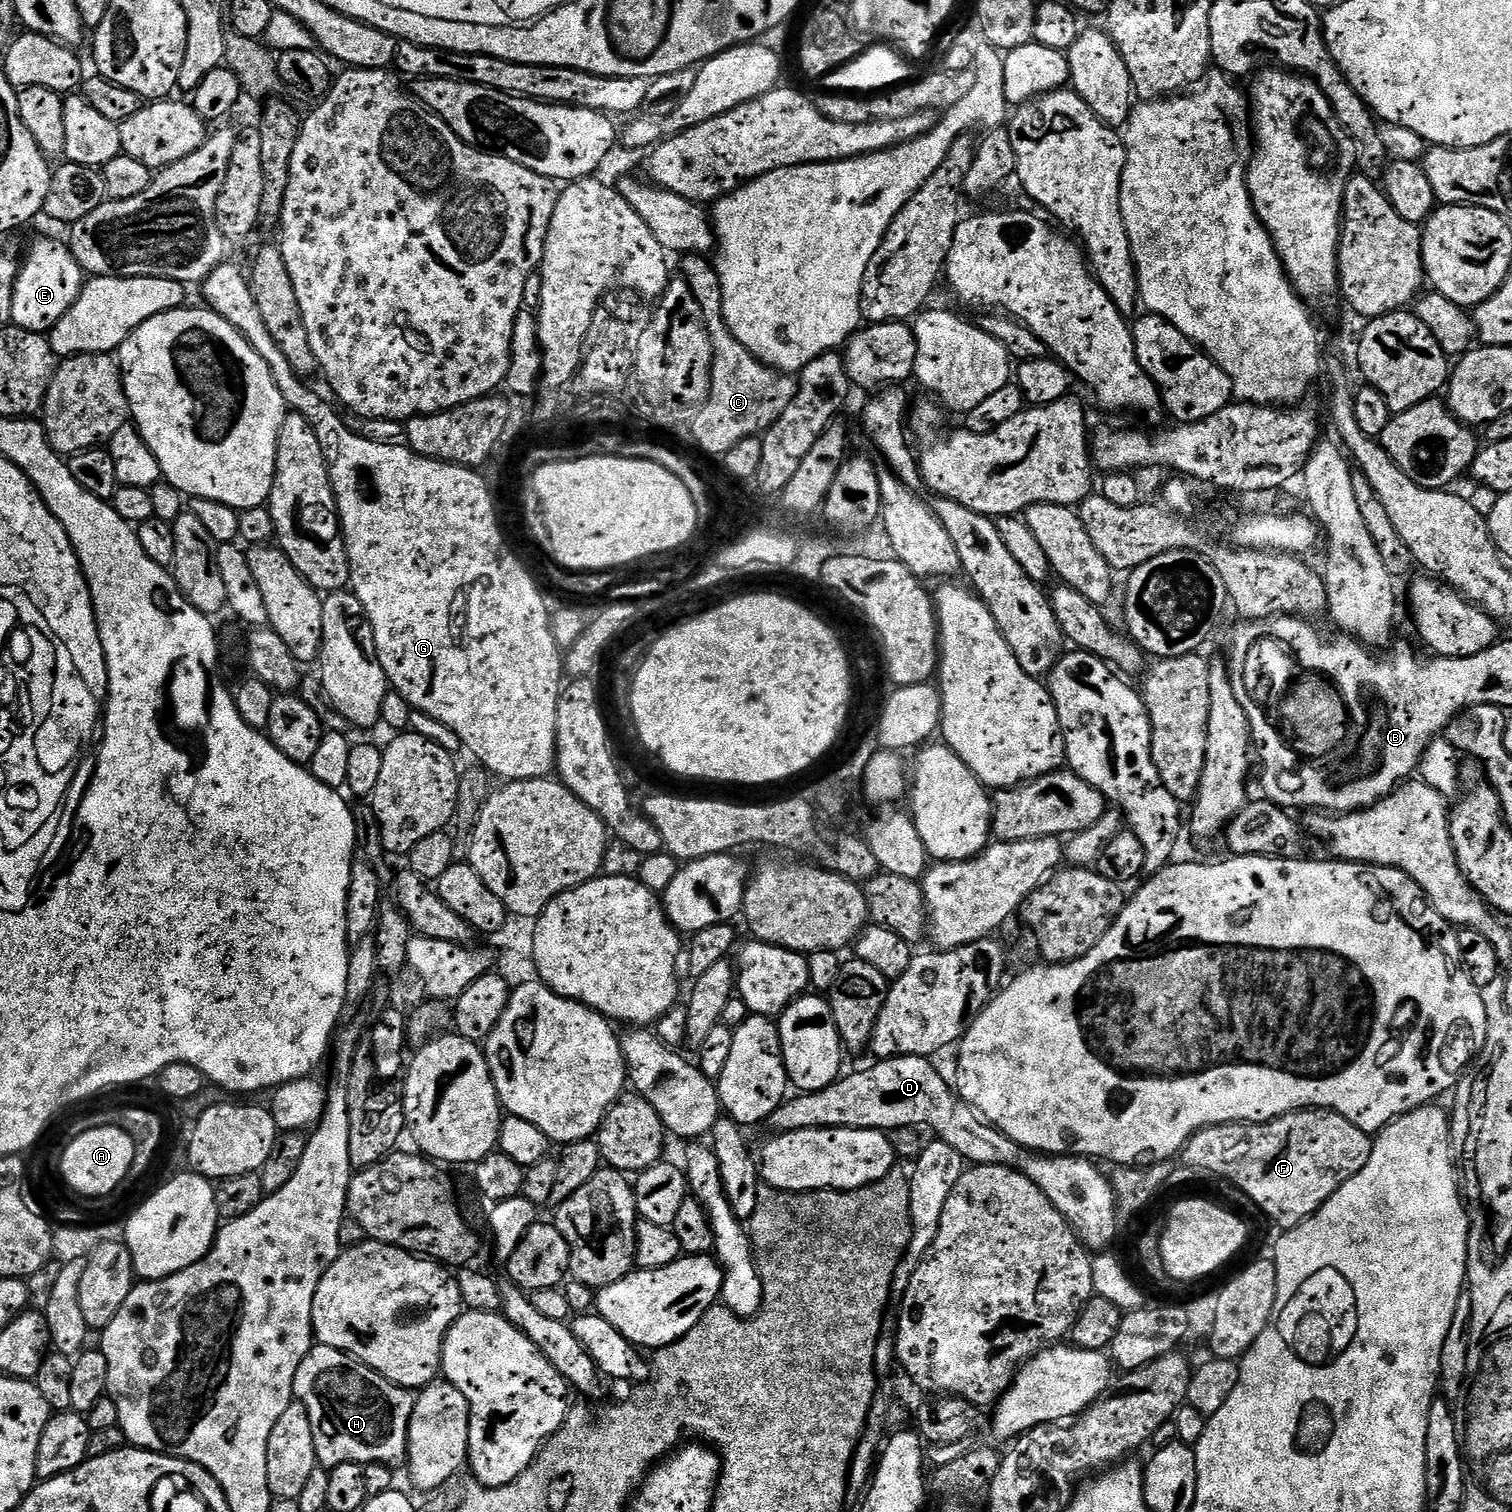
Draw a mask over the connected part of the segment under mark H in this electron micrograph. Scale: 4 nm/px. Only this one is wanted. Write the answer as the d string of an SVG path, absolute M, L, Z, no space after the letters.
M317 1343L306 1358L302 1358L292 1390L295 1399L306 1406L306 1414L310 1414L310 1430L314 1430L314 1450L319 1467L331 1470L343 1464L396 1466L399 1460L401 1463L407 1457L413 1393L392 1384L362 1361L347 1356L342 1350L334 1350L334 1346Z

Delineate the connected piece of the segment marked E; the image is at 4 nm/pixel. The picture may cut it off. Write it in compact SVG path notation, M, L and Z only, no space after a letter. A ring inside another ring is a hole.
M40 240L32 249L27 249L23 257L20 273L14 286L14 314L12 324L17 328L24 328L28 332L39 332L41 334L51 333L53 326L74 306L78 294L84 289L86 283L86 273L74 258L71 247L60 240Z

